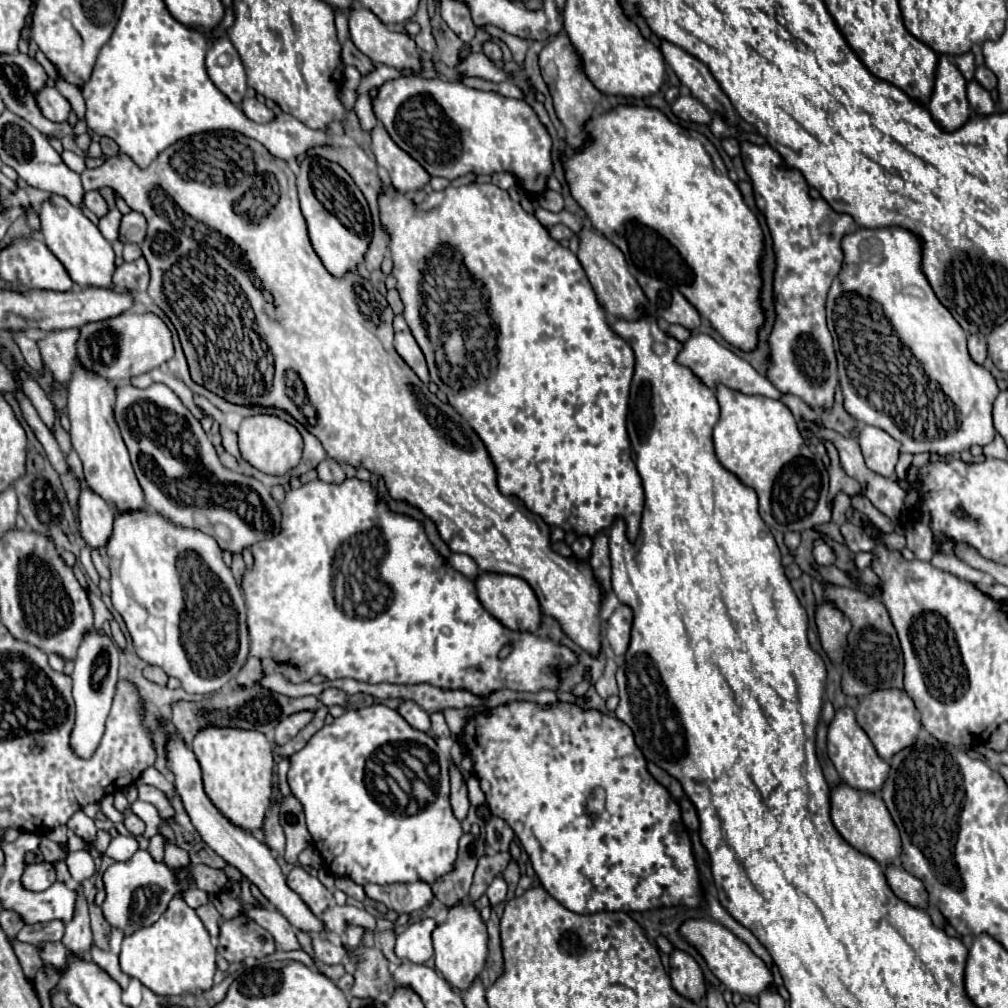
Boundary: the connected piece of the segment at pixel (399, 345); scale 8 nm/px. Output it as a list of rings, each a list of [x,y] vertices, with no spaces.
[[[409,330],[403,332],[395,332],[395,350],[397,354],[407,362],[407,366],[427,384],[429,382],[429,372],[427,372],[427,364],[423,358],[421,348],[417,346],[417,342],[413,340],[413,334]]]

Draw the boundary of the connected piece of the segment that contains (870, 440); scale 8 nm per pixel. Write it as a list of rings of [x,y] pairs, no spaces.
[[[863,426],[859,432],[859,446],[867,468],[887,478],[895,474],[895,464],[899,460],[899,446],[901,446],[895,438],[891,438],[887,432],[879,428]]]

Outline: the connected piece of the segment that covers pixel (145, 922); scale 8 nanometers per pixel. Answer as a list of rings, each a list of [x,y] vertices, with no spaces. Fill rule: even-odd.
[[[135,852],[133,858],[125,860],[125,862],[113,862],[105,874],[103,874],[103,882],[105,882],[105,892],[107,898],[103,902],[103,914],[107,918],[107,922],[111,924],[111,928],[121,930],[123,934],[135,932],[137,928],[149,926],[153,924],[161,912],[165,912],[169,900],[179,892],[185,890],[189,886],[187,882],[187,870],[183,870],[179,874],[179,884],[175,882],[173,872],[167,868],[165,862],[157,864],[149,852]]]

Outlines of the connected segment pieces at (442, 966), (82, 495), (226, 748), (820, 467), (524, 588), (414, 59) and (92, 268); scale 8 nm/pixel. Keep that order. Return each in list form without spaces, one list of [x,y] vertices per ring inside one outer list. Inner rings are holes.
[[[473,904],[469,906],[457,906],[449,910],[449,918],[445,924],[437,926],[433,932],[433,946],[435,946],[435,966],[443,974],[449,986],[453,986],[459,992],[465,992],[475,978],[481,974],[485,960],[487,960],[487,928],[481,920],[479,912]]]
[[[81,486],[79,490],[77,520],[81,536],[87,544],[93,548],[105,546],[105,536],[109,536],[109,528],[113,528],[113,512],[109,504],[89,486]]]
[[[205,726],[193,738],[191,750],[203,770],[205,792],[211,802],[221,810],[233,824],[253,832],[261,828],[261,820],[271,804],[271,780],[273,780],[273,746],[263,732]]]
[[[723,384],[715,388],[721,418],[713,430],[713,444],[719,462],[733,472],[743,484],[751,486],[759,498],[759,514],[763,522],[779,532],[803,532],[813,528],[815,524],[823,524],[831,520],[831,510],[827,506],[829,494],[829,476],[825,464],[809,450],[805,440],[799,434],[797,420],[791,410],[781,400],[771,400],[759,394],[743,394],[739,390],[731,390]]]
[[[481,572],[475,578],[475,588],[477,588],[477,596],[481,600],[481,604],[485,604],[485,608],[489,608],[489,612],[493,612],[493,616],[497,616],[497,620],[501,620],[501,624],[505,624],[507,628],[517,628],[521,632],[535,632],[539,628],[539,618],[541,618],[541,606],[531,590],[531,586],[519,578],[519,576],[511,576],[511,574],[497,574],[497,572]]]
[[[351,6],[347,18],[349,18],[349,32],[351,32],[353,44],[363,54],[367,54],[373,62],[387,64],[387,66],[393,66],[393,68],[413,68],[413,70],[421,68],[419,54],[415,50],[415,42],[407,34],[399,34],[399,32],[385,28],[385,24],[371,10],[367,10],[363,6]]]
[[[51,194],[41,206],[41,228],[49,250],[63,262],[73,282],[81,286],[111,286],[111,276],[115,272],[115,254],[111,244],[103,238],[99,228],[83,214],[81,208],[73,206],[67,198]]]

